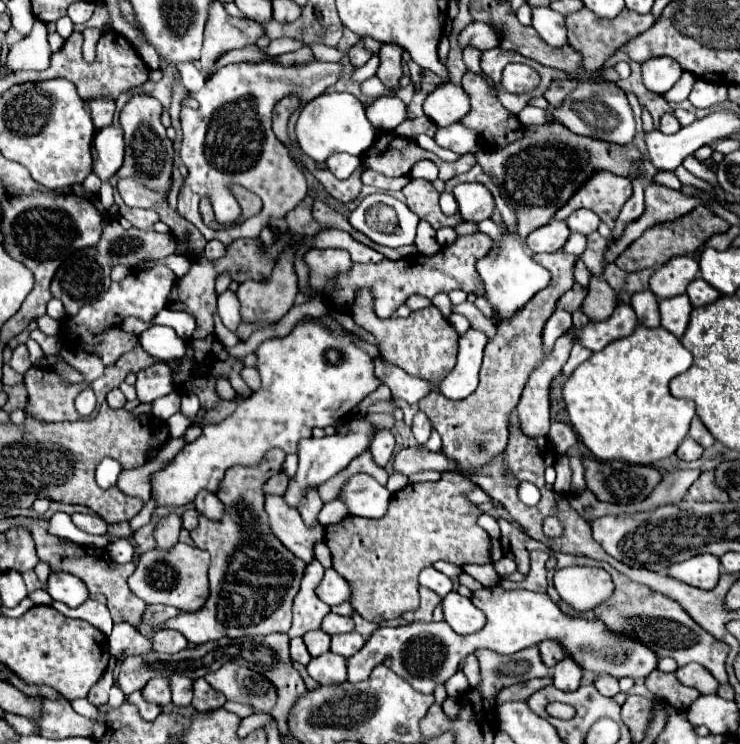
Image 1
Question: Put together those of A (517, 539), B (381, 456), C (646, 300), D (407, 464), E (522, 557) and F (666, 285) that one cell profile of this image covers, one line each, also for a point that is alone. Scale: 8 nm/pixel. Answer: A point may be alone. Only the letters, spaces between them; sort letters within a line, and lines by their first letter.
A E
B
C
D
F

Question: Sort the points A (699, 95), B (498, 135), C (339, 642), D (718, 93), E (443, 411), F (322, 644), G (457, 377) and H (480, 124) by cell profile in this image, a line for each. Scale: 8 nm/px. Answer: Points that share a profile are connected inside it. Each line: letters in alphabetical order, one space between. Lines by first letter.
A D
B H
C
E
F
G

